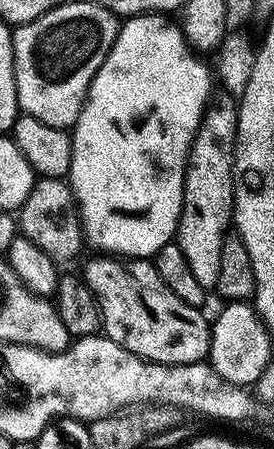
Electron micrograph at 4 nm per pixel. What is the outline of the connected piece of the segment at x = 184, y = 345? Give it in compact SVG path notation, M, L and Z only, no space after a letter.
M97 254L94 260L86 262L83 279L97 299L104 335L119 342L123 350L131 350L131 354L160 364L200 364L208 357L211 324L207 316L205 320L206 313L175 298L175 294L167 290L167 282L159 278L159 270L152 259L118 258L112 254Z

